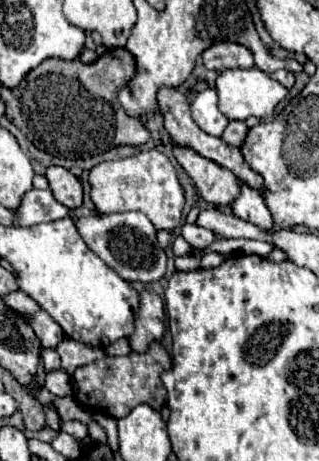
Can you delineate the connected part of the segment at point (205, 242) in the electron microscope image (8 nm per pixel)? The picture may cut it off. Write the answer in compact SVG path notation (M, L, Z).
M185 223L183 229L181 229L181 237L183 237L191 247L197 247L197 249L209 247L209 245L215 241L213 231L211 231L211 229L205 229L205 227L199 227L197 223Z

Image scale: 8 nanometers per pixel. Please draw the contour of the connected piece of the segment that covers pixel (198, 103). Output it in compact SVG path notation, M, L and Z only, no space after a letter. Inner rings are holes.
M205 89L193 99L191 117L205 133L213 137L221 137L229 123L229 119L217 109L217 91L215 89Z

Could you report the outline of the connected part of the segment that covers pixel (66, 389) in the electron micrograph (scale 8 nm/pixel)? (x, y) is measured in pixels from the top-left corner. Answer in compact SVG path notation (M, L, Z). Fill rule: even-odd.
M53 371L49 373L49 379L45 381L45 389L53 395L59 395L59 397L65 397L65 395L71 395L73 393L73 387L71 387L71 377L63 371Z

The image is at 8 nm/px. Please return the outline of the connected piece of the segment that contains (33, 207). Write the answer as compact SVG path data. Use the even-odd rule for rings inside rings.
M31 189L23 197L19 211L15 211L15 225L31 227L31 225L39 225L39 223L57 221L67 215L69 215L69 209L65 205L61 205L59 201L55 201L51 189L45 189L45 191Z

